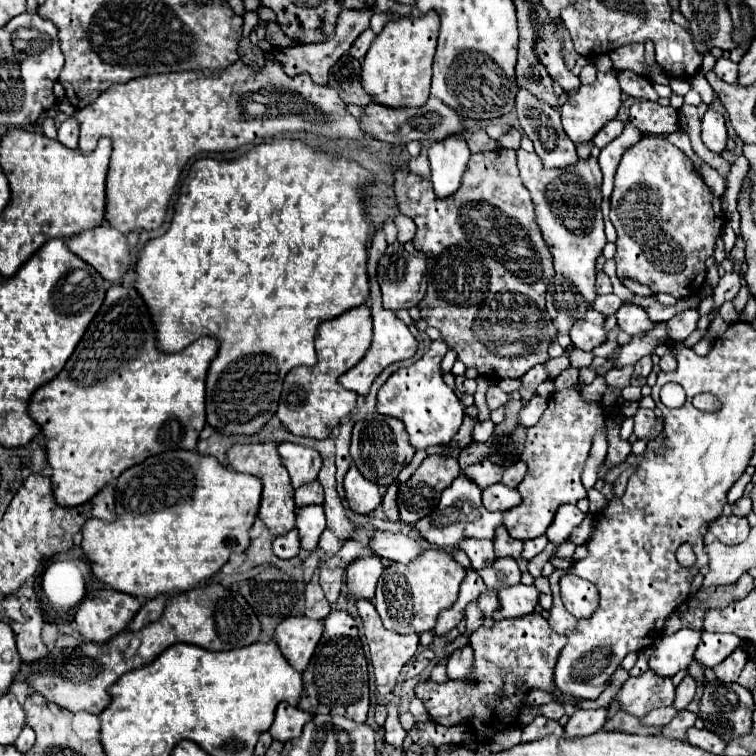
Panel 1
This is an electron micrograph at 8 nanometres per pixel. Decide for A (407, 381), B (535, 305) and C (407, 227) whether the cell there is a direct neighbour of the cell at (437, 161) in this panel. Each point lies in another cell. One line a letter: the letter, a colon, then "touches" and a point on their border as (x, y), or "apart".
A: apart
B: touches (457, 188)
C: apart

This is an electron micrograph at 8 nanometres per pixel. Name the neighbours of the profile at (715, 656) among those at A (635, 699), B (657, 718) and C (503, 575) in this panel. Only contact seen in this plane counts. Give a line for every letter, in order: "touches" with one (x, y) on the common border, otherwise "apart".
A: apart
B: apart
C: apart

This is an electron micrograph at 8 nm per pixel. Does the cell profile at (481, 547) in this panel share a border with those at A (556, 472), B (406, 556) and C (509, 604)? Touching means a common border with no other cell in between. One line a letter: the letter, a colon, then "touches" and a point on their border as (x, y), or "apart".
A: apart
B: apart
C: apart

